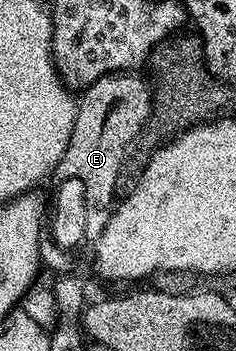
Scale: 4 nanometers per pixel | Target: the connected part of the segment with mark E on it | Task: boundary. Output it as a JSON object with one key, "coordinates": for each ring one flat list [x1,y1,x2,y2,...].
{"coordinates":[[118,71,114,75,100,77,92,85,88,85,77,96,78,112,76,121,72,125,72,137,68,141,68,149,64,149,64,157,60,157,56,168,59,180,75,178,84,185,84,204,87,206,86,234,98,237,108,225,110,213,116,206,114,194,118,191,118,178,122,175,122,166,126,163,126,154,130,146,138,139,138,134,146,127,146,122,151,122,154,110,154,97,152,87,138,76,138,73]]}

